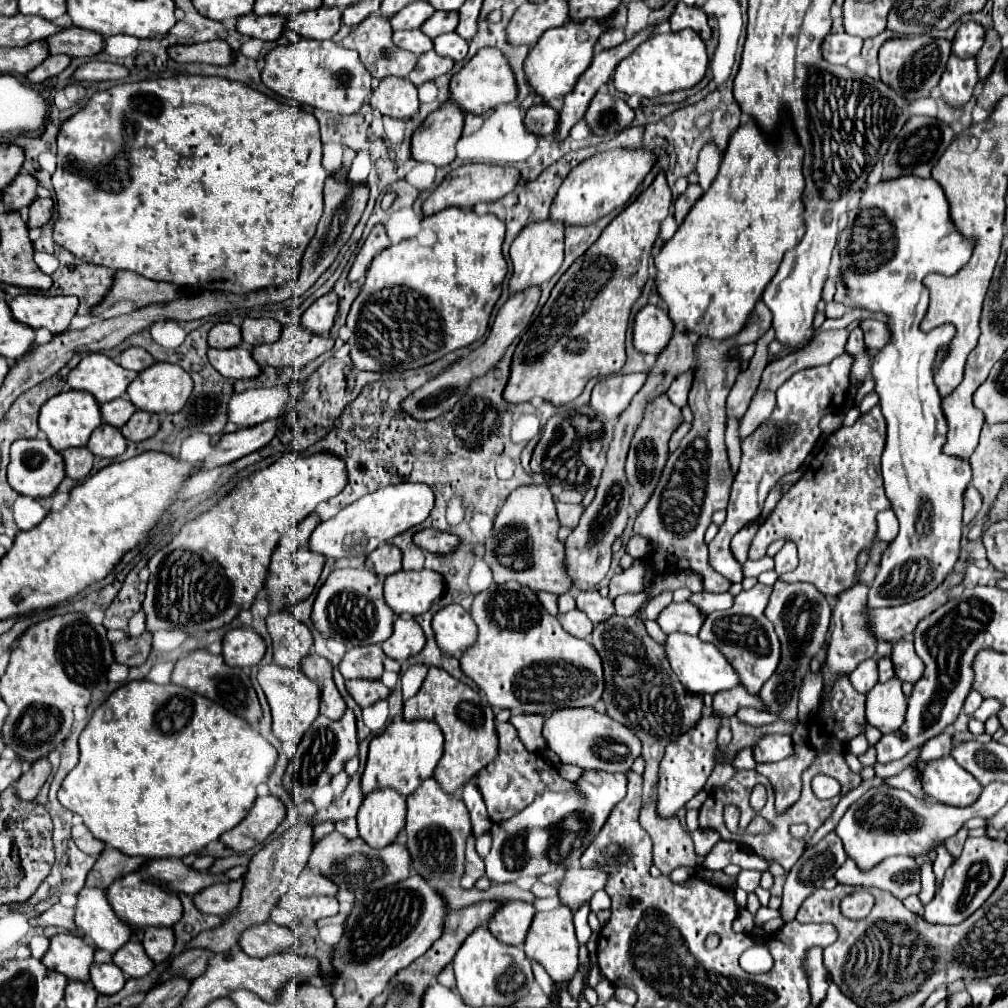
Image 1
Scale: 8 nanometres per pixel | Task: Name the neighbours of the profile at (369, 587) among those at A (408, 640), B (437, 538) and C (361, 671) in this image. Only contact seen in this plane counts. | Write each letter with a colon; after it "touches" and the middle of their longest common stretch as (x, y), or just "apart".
A: touches (391, 632)
B: apart
C: touches (364, 645)

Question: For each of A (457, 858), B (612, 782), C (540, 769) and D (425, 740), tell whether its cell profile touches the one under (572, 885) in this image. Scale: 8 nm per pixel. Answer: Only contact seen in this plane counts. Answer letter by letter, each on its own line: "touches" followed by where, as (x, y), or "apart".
A: apart
B: touches (570, 867)
C: apart
D: apart

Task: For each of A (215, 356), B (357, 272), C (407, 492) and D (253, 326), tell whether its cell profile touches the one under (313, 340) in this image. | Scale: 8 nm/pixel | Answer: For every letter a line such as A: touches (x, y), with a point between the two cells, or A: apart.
A: touches (253, 358)
B: apart
C: apart
D: touches (269, 342)

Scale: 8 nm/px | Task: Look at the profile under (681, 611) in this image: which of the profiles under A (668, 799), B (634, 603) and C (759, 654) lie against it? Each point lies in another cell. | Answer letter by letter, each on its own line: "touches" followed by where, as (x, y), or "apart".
A: apart
B: apart
C: touches (701, 626)

